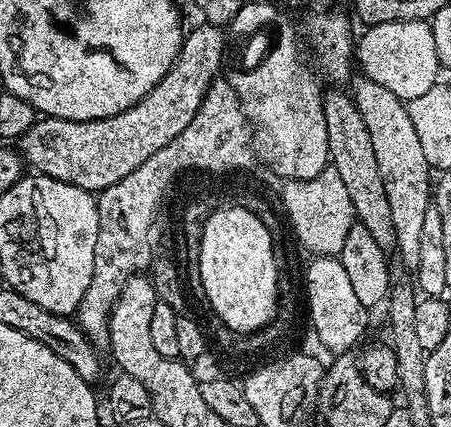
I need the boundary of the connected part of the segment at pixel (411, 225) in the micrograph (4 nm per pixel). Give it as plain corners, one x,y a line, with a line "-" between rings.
361,74
349,81
349,95
354,98
360,118
372,136
372,151
376,154
376,166
384,182
384,194
388,194
388,207
392,210
392,226
396,226
394,248
399,252
401,263
407,269
417,269
420,262
420,234
424,227
424,214
432,207
432,169
428,158
424,158
424,149
420,147
420,137
416,135
416,126
408,118
406,104
392,94
380,82

